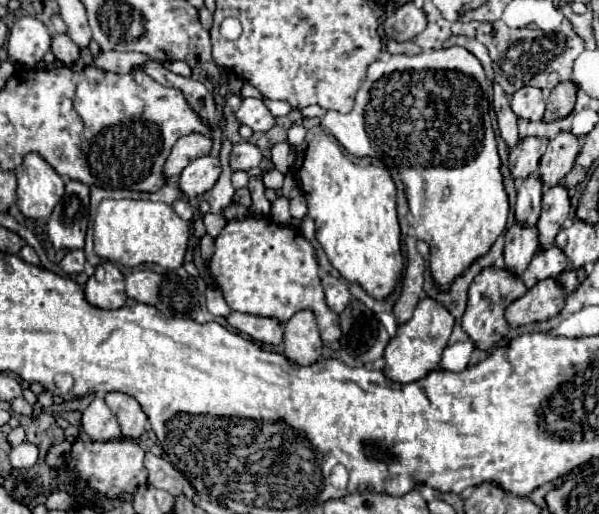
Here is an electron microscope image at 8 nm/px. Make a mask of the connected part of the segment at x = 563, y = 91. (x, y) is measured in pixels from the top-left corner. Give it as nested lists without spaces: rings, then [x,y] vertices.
[[[572,81],[558,83],[558,85],[550,91],[550,95],[548,95],[548,99],[546,99],[544,121],[556,121],[556,119],[562,119],[562,117],[570,115],[572,109],[574,109],[576,93],[578,93],[578,87],[576,87]]]

